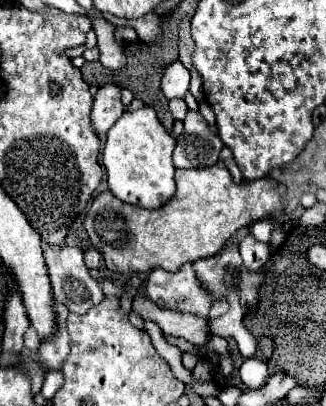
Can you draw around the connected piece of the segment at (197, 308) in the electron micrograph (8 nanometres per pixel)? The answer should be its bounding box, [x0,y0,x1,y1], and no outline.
[145,263,215,317]

